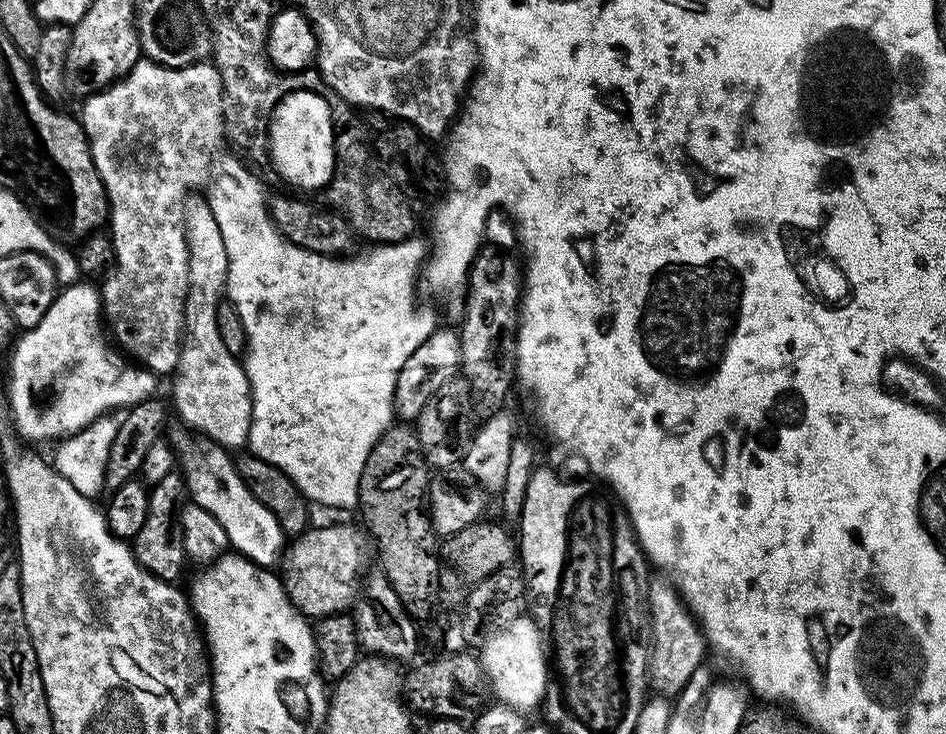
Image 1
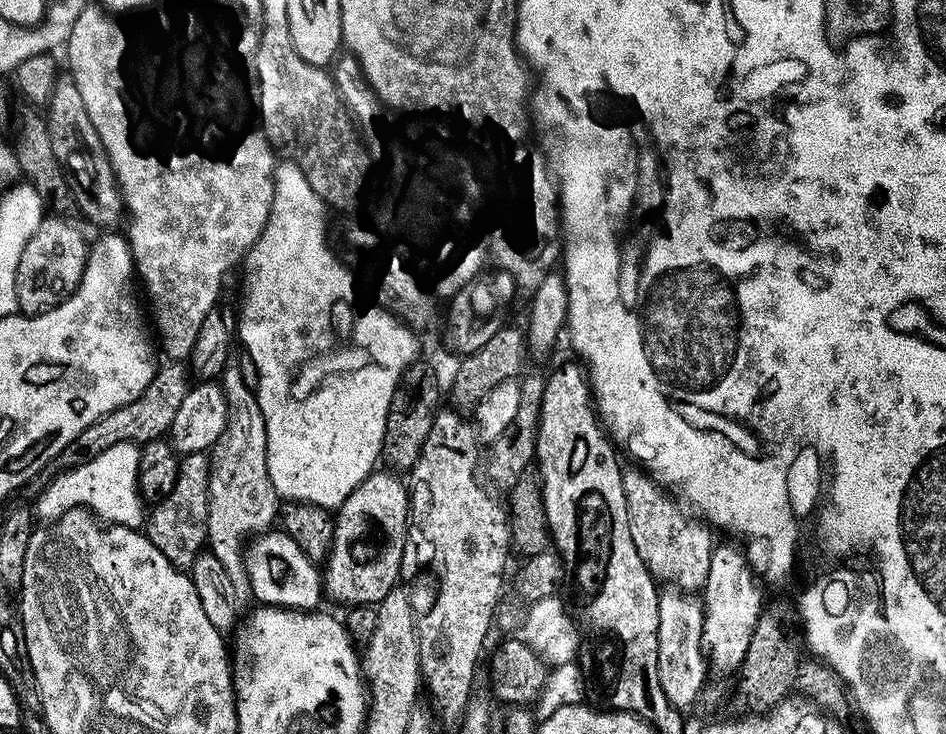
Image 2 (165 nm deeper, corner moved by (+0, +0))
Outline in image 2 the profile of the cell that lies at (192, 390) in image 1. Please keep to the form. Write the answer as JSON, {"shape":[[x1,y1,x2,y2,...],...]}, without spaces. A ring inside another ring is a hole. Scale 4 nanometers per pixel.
{"shape":[[236,362,225,365,222,385,228,407,225,429,210,449,208,487,207,547,222,562,237,601,249,599,252,587,244,569,246,541,273,527,278,520,278,497,266,466,266,422,256,401,256,393,244,386]]}

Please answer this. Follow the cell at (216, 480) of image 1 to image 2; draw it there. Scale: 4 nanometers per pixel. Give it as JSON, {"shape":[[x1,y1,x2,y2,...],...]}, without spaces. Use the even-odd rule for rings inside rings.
{"shape":[[267,530,261,532,247,541,244,549,244,569,252,587,251,595,257,596,259,603,271,608,295,608,297,610,312,610,322,597,322,572,313,564,302,550,298,550,298,542,290,538,283,530]]}

